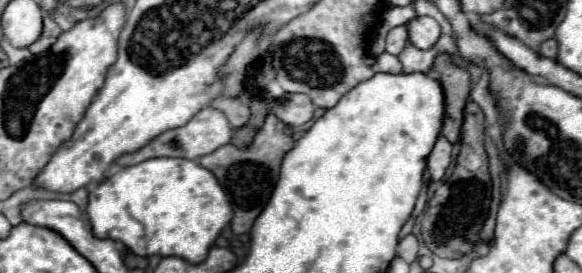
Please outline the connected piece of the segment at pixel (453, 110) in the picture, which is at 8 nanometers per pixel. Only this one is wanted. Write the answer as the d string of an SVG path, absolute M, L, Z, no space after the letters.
M438 55L434 71L446 95L446 117L444 117L442 135L446 135L450 143L456 143L460 139L464 105L470 93L470 75L466 69L456 67L448 55Z

